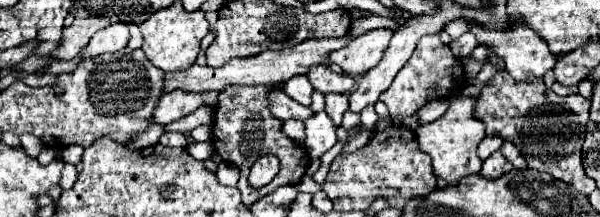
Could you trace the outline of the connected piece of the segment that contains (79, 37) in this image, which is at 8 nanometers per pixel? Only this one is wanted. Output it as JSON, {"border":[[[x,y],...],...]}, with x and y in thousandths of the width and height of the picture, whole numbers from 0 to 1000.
{"border":[[[125,83],[118,120],[105,129],[102,203],[82,249],[88,276],[122,276],[132,230],[138,230],[138,203],[152,184],[152,166],[182,120],[182,92],[175,83]]]}

